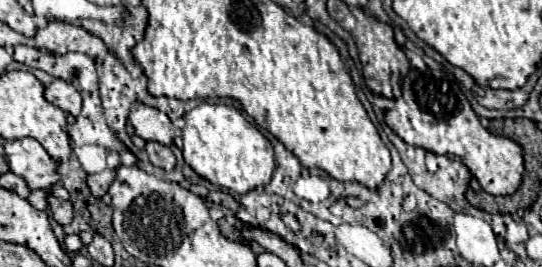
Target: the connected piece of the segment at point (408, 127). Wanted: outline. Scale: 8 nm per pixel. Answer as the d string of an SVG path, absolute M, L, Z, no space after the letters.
M411 68L403 78L401 90L403 104L397 104L385 114L387 126L401 140L429 152L459 158L479 180L481 188L493 196L507 196L519 188L523 174L521 146L505 136L495 136L481 126L451 70L441 70L435 74L433 70L421 72L417 68Z

